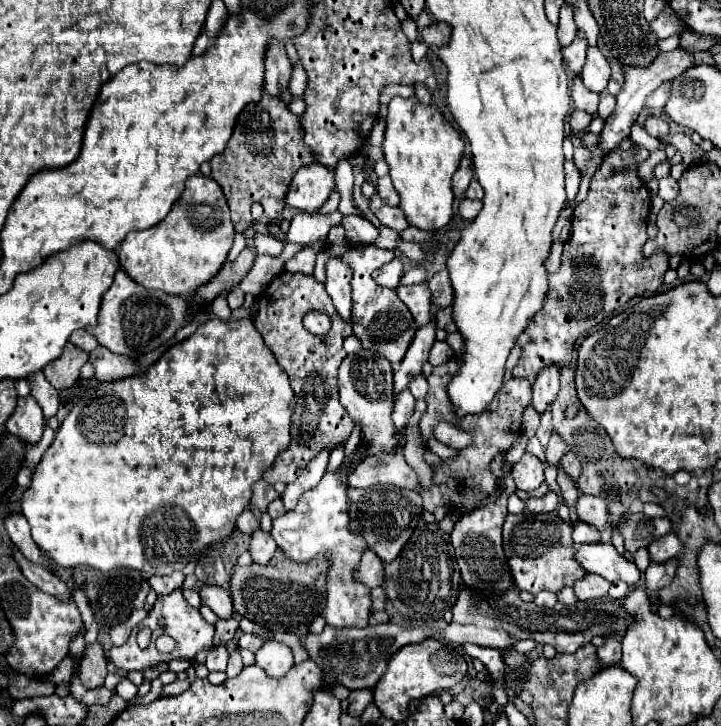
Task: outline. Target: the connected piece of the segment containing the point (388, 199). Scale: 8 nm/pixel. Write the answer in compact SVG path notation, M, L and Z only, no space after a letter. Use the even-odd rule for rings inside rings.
M389 175L379 177L379 183L377 183L377 193L379 193L379 197L381 197L387 205L397 207L397 205L399 205L399 201L401 201L401 197L399 197L399 195L395 193L395 189L393 189L393 183L391 183Z

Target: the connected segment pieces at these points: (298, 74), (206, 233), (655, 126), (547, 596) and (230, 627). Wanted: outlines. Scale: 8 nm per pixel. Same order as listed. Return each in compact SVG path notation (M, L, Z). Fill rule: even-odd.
M297 63L297 65L293 67L293 75L291 75L291 83L289 83L291 95L293 95L295 99L299 99L299 97L303 95L303 91L305 91L305 85L307 85L307 75L305 75L303 67Z
M193 175L169 215L147 231L131 231L119 245L117 257L129 277L145 289L187 297L217 275L233 245L233 235L235 231L221 187L209 177Z
M649 117L645 121L645 131L651 135L651 137L657 137L657 139L665 139L669 135L669 123L663 119L663 117Z
M541 591L541 593L535 595L535 601L533 603L539 605L539 607L549 607L551 609L557 603L557 595L551 593L551 591Z
M233 617L233 619L227 619L227 621L219 619L219 621L215 623L215 643L213 643L213 647L227 645L227 641L231 641L231 639L235 637L237 623L239 623L239 621L237 621L237 617Z

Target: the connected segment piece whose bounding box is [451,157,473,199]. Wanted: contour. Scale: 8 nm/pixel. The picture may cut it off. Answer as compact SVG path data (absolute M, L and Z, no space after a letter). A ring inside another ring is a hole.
M463 157L461 165L459 165L459 169L455 171L453 181L451 181L451 185L453 185L453 193L455 193L455 199L461 199L461 197L465 195L465 189L467 189L467 185L469 185L471 177L473 177L471 161L469 161L467 157Z

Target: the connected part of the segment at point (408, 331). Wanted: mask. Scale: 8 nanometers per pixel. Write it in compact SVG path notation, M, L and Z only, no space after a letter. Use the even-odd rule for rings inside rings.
M353 245L343 255L347 263L353 263L353 283L351 283L353 287L353 333L361 339L363 349L381 353L391 365L397 365L407 351L417 331L417 325L409 309L405 307L405 303L397 297L395 289L379 287L371 277L375 267L381 267L381 263L389 263L393 257L395 257L393 251L381 249L377 245ZM365 249L369 249L369 253L363 253Z

